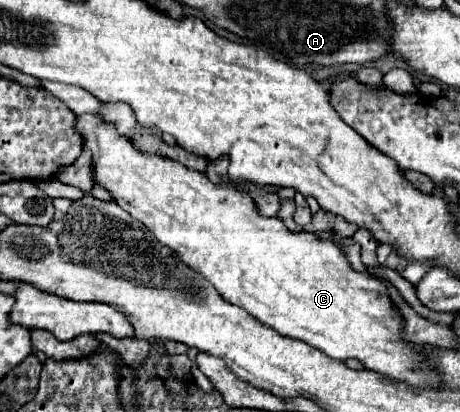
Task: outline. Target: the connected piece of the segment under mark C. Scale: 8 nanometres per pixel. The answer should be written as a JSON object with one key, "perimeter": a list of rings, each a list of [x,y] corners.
{"perimeter":[[[98,113],[76,115],[74,129],[82,135],[82,145],[92,151],[90,169],[94,173],[96,187],[104,187],[112,195],[112,201],[116,201],[136,221],[144,223],[162,245],[170,247],[178,255],[184,265],[208,279],[228,303],[246,309],[252,317],[276,329],[280,335],[300,339],[328,357],[340,361],[354,357],[362,361],[366,369],[380,371],[410,385],[438,385],[438,375],[422,361],[418,345],[400,341],[404,319],[394,311],[394,303],[386,287],[366,273],[356,273],[346,255],[332,241],[320,239],[310,231],[294,233],[286,229],[280,217],[262,215],[250,193],[244,189],[246,183],[234,179],[212,183],[206,173],[188,169],[170,157],[142,153],[130,137],[120,135],[116,125]]]}

